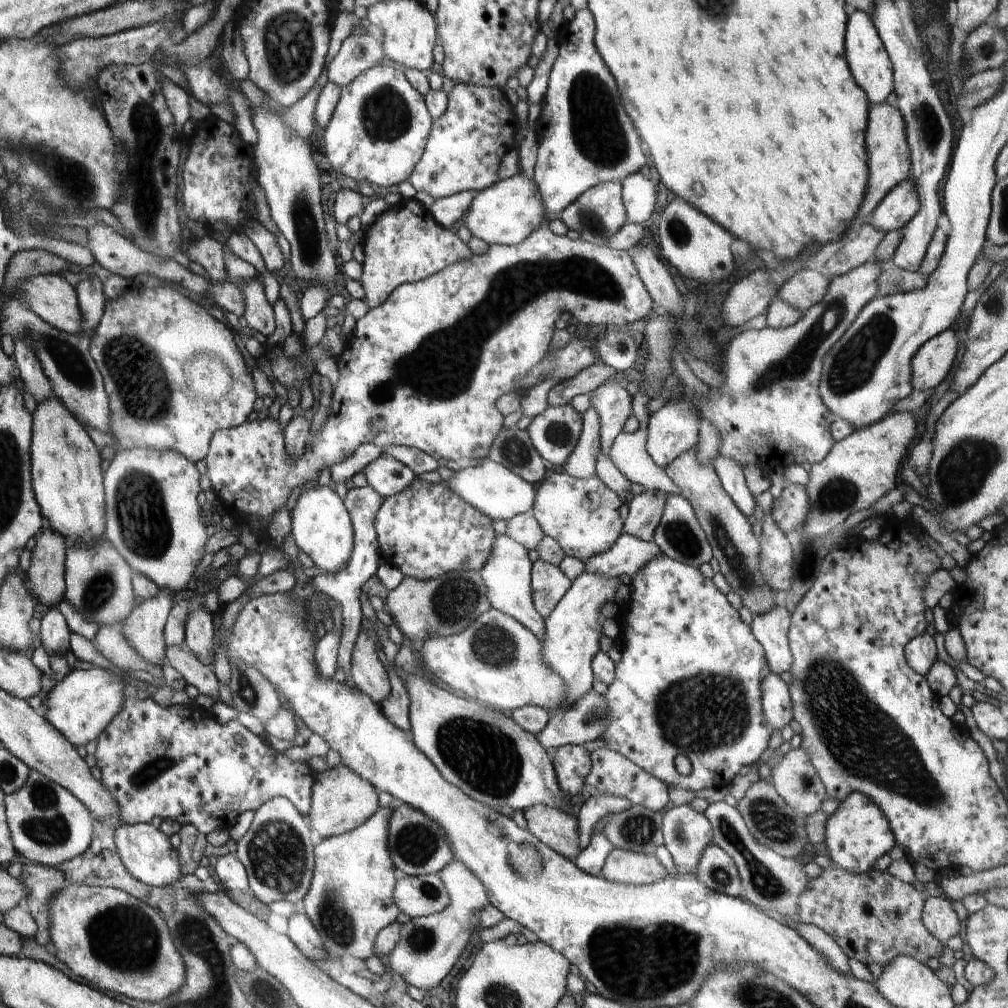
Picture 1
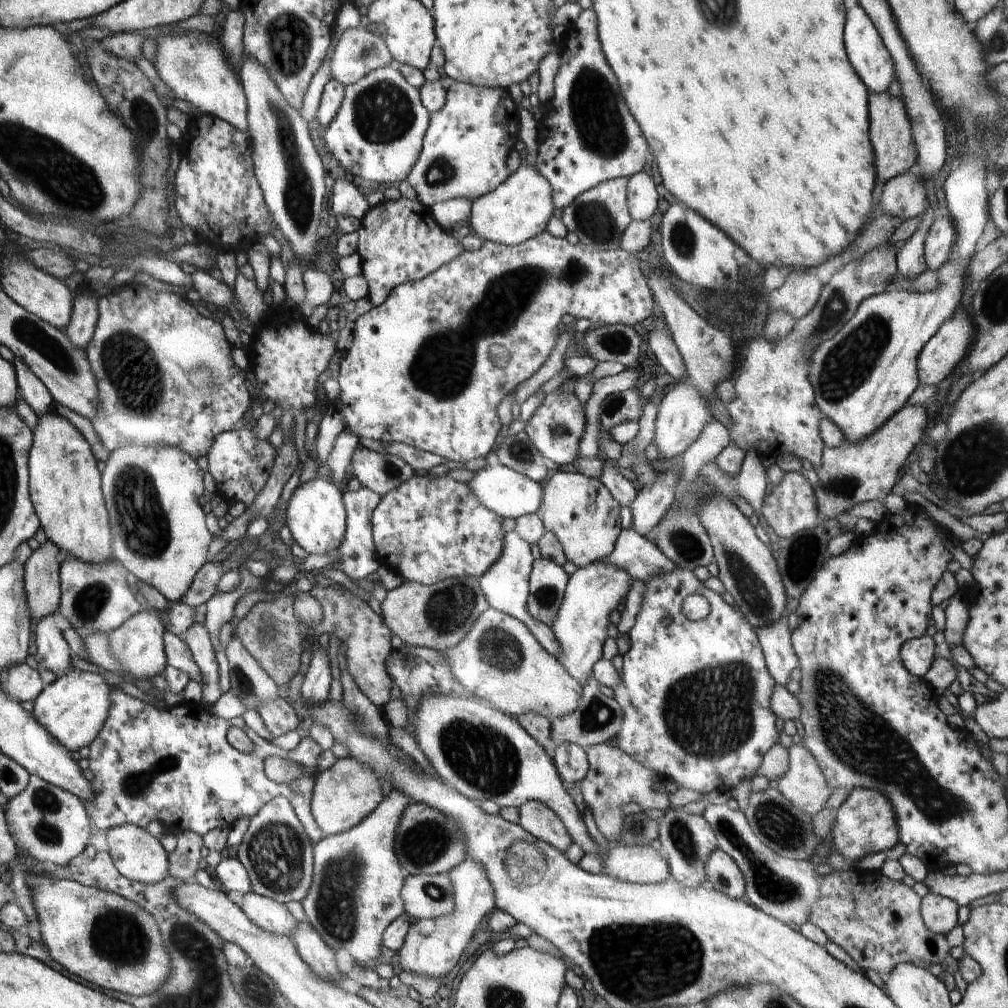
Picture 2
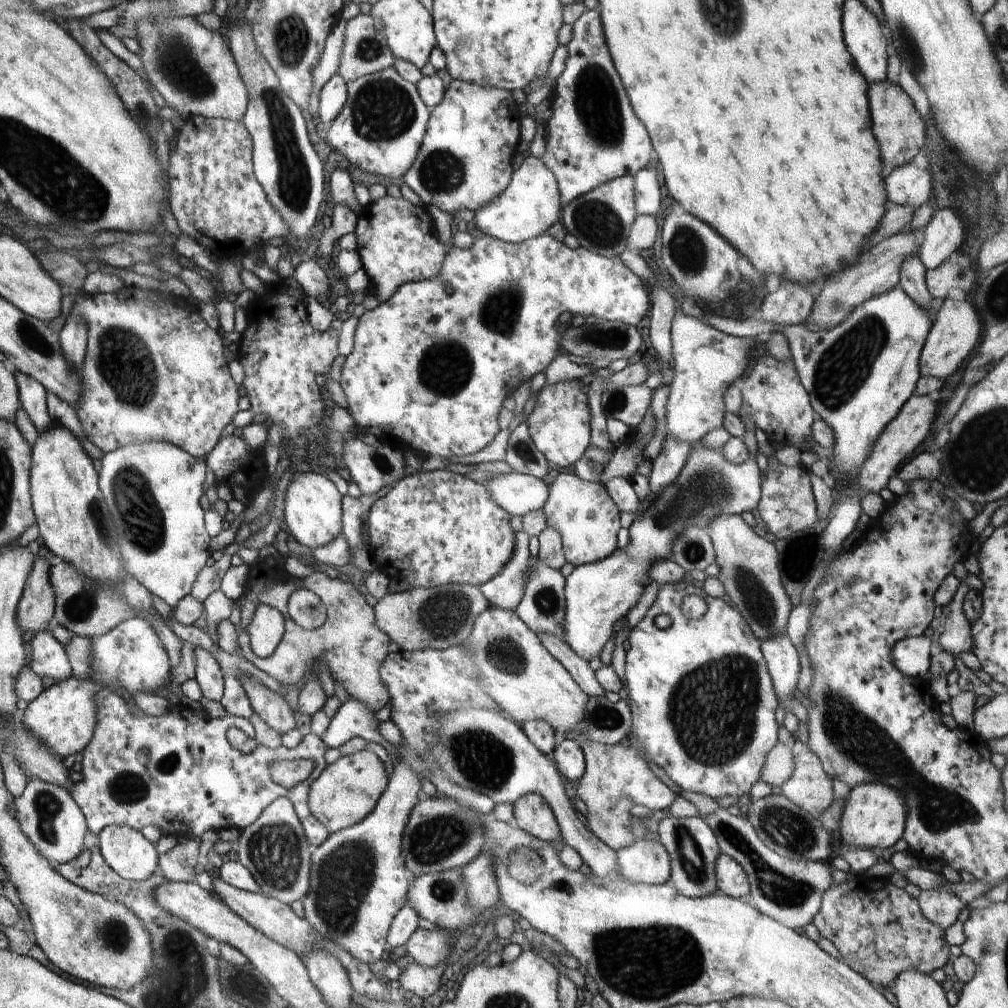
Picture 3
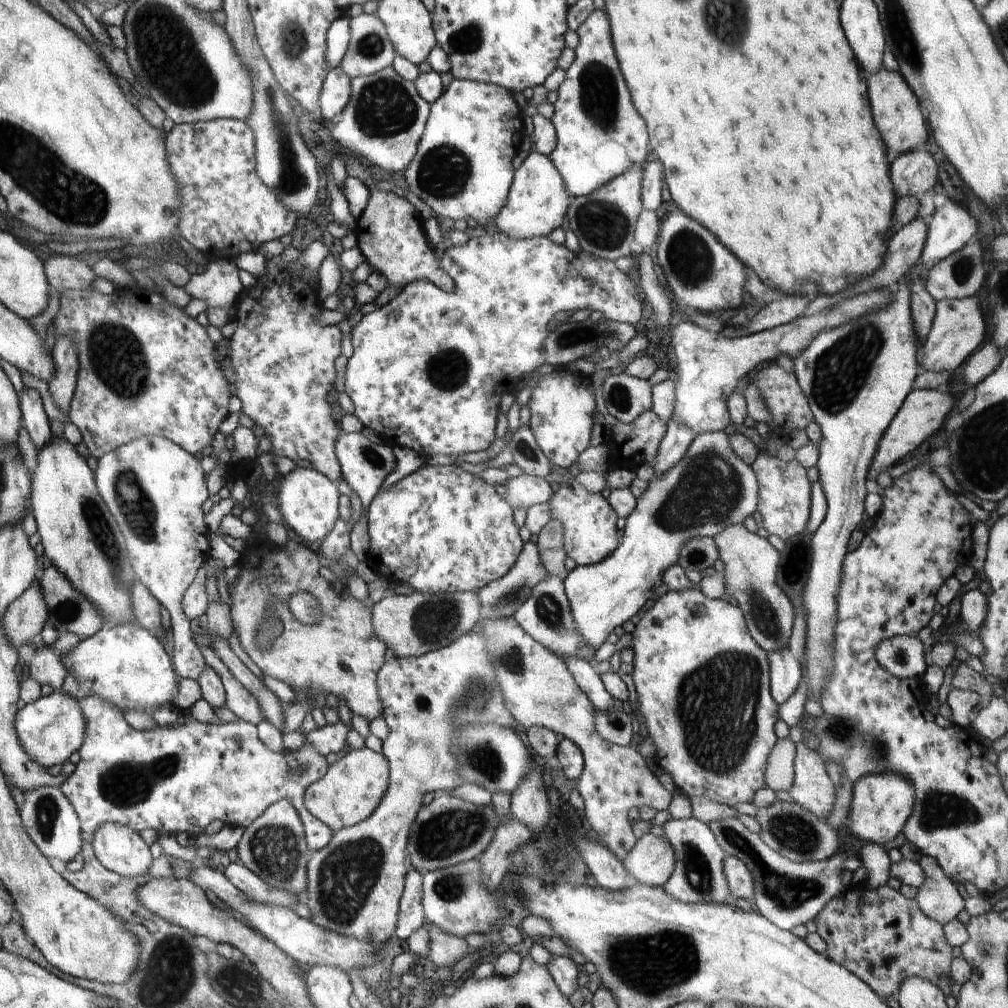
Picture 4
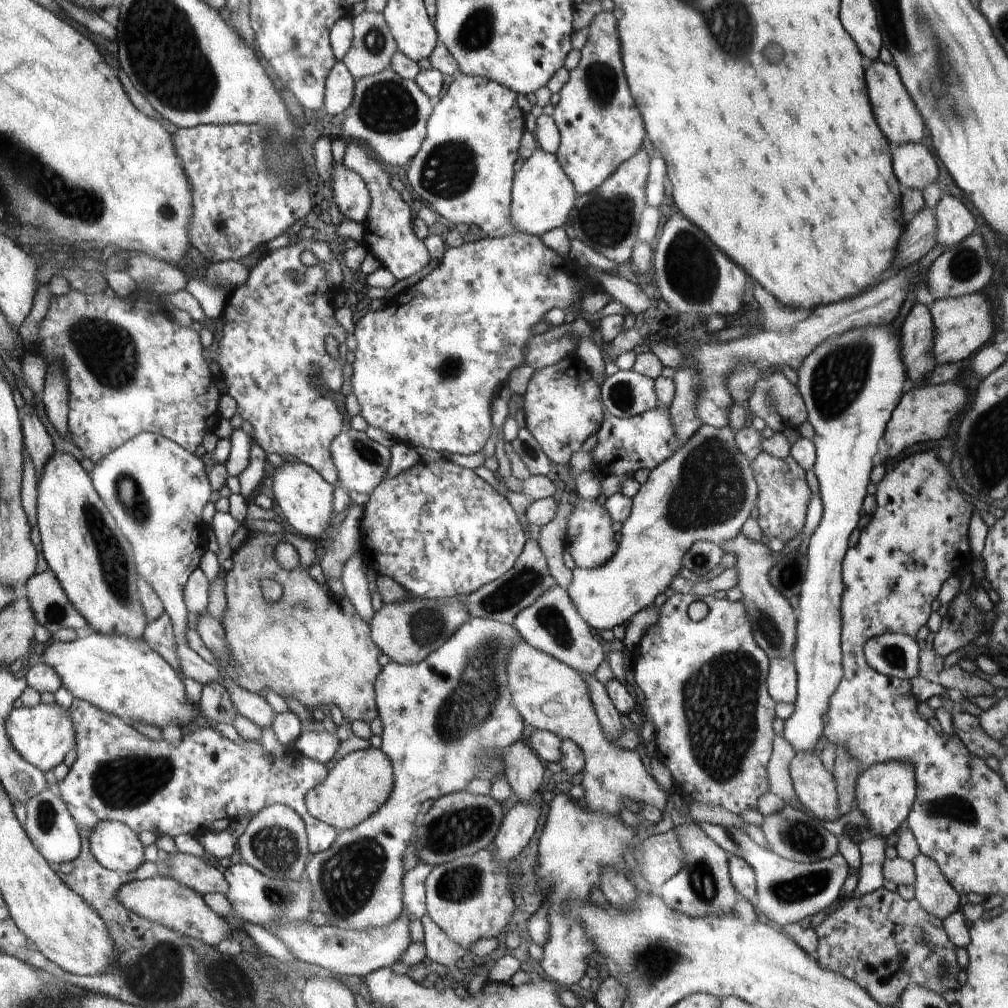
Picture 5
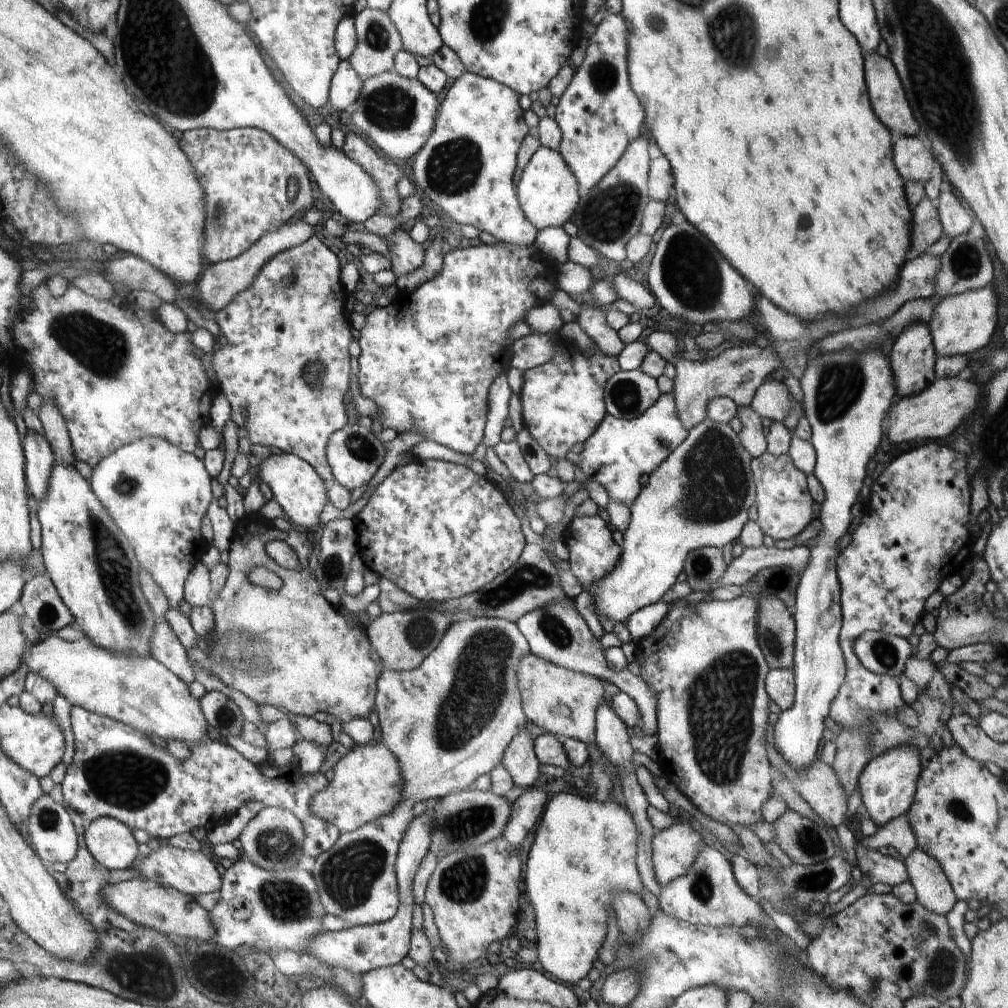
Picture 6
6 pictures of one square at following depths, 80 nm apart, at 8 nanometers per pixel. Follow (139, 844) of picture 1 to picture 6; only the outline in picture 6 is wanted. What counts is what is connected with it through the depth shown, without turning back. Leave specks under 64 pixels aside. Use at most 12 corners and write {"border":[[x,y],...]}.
{"border":[[112,817],[87,826],[84,842],[108,870],[139,857],[132,828]]}

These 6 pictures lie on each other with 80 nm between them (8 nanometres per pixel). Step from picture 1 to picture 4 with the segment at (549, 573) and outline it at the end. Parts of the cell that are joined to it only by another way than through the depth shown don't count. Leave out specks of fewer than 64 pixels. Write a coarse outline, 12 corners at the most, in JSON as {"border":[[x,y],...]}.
{"border":[[549,574],[513,614],[555,655],[586,661],[598,648],[577,629],[565,583]]}

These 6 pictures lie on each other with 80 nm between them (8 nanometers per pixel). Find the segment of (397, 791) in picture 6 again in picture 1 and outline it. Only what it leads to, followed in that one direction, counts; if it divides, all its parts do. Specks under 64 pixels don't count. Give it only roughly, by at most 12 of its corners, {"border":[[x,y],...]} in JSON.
{"border":[[342,762],[316,775],[308,816],[317,839],[349,833],[378,792]]}

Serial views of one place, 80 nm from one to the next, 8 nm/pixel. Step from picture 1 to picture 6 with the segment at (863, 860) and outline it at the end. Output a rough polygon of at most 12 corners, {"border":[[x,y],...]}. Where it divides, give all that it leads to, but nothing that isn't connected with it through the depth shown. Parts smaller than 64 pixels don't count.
{"border":[[898,745],[859,776],[862,811],[881,827],[907,813],[922,767]]}

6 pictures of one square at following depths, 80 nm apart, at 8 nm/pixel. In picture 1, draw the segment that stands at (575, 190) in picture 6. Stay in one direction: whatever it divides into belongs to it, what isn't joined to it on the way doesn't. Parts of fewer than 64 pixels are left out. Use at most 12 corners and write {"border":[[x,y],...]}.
{"border":[[518,172],[476,193],[460,224],[489,245],[518,246],[546,209]]}

